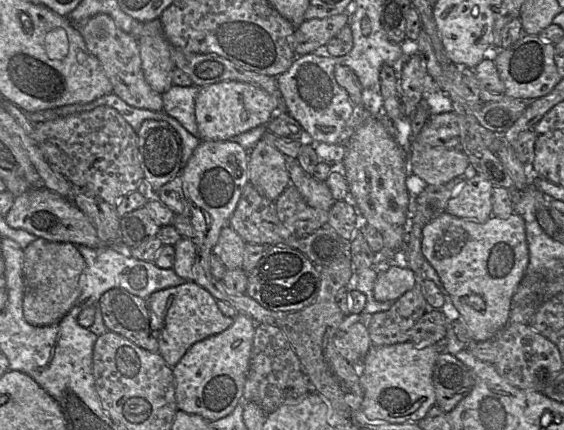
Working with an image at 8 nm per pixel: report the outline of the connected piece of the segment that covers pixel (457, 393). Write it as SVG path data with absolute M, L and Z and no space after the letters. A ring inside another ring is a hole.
M440 351L432 375L436 405L450 412L472 389L473 372L445 351Z

